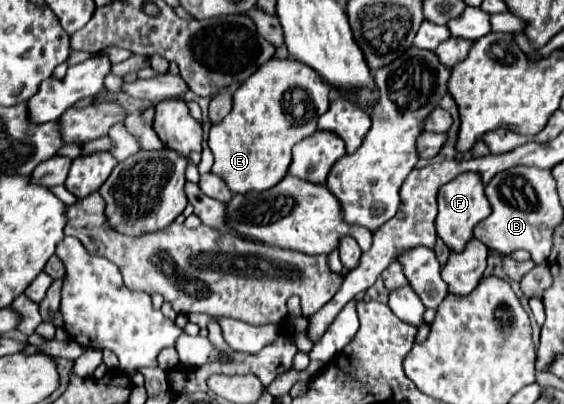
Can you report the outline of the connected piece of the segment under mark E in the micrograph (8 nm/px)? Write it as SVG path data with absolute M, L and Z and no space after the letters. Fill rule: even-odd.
M270 59L252 73L234 93L234 109L210 129L208 145L214 155L212 173L218 175L232 193L266 191L280 183L292 163L290 149L316 131L318 117L326 113L330 89L314 69L300 61ZM298 89L298 95L292 95ZM292 107L292 115L288 113Z

